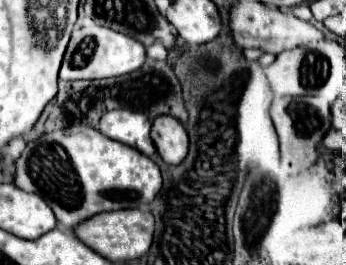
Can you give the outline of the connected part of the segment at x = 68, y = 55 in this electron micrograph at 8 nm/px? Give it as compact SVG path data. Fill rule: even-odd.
M90 25L90 27L82 27L78 31L72 31L72 39L68 43L68 49L64 53L64 61L60 67L60 79L64 81L74 81L74 79L104 79L104 77L118 77L118 75L126 75L132 73L136 69L140 69L140 65L146 61L146 49L142 43L138 43L132 37L126 37L118 31L112 31L108 27L98 27L98 25ZM84 37L92 37L96 47L92 51L92 55L88 57L88 61L80 67L78 65L78 41Z

